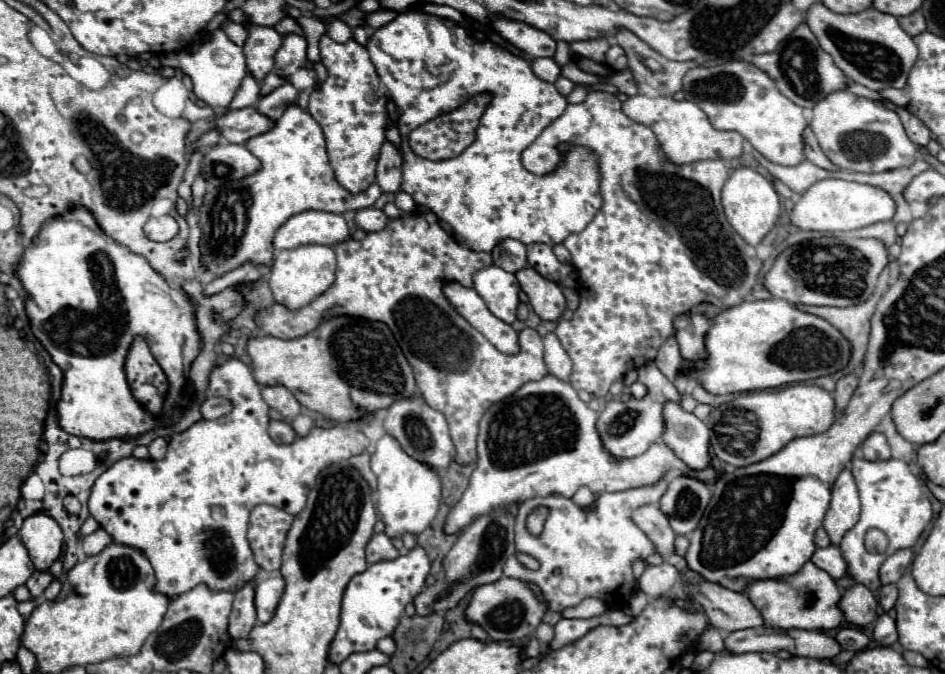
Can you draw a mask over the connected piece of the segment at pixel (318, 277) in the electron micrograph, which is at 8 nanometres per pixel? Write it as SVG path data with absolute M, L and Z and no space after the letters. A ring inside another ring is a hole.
M305 244L293 250L281 250L275 256L269 284L275 302L281 302L283 306L289 308L297 308L297 306L307 306L313 298L317 298L317 294L323 294L333 284L333 274L335 274L333 248L323 244Z

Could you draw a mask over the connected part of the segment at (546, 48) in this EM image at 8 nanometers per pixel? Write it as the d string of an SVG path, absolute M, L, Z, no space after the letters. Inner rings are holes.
M497 18L491 26L529 58L553 58L555 54L557 42L549 38L549 34L541 34L541 30L533 30L533 26L525 26L525 22L505 22L505 18Z

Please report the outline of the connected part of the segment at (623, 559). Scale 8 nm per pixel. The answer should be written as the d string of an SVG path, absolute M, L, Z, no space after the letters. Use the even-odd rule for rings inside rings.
M661 478L653 486L641 486L623 492L603 492L593 504L593 510L579 508L571 498L533 498L533 502L525 502L525 506L519 506L517 514L515 544L517 552L539 554L541 566L533 572L515 556L511 556L503 568L505 576L519 576L521 580L535 582L541 588L549 610L555 612L577 606L587 596L603 598L603 602L611 608L625 608L637 588L631 564L639 558L655 554L653 542L649 542L649 538L631 522L631 512L637 506L659 502L661 494L665 494L665 486L667 480ZM537 506L547 506L549 516L543 524L543 532L533 536L527 532L527 516Z

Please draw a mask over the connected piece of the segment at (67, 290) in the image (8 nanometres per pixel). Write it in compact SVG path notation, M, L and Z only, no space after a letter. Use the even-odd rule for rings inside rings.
M59 216L49 218L39 228L37 236L17 262L15 276L21 280L27 292L25 312L33 336L51 354L51 360L57 366L67 366L63 370L61 398L57 402L59 426L73 436L85 436L91 440L129 440L159 426L157 418L143 410L143 406L131 396L127 388L123 370L125 354L133 338L141 334L169 380L169 394L181 394L185 386L185 374L189 372L193 358L197 358L201 352L201 336L197 334L187 296L181 290L169 288L143 256L133 254L113 240L105 240L99 232L93 232L79 222L67 222Z

